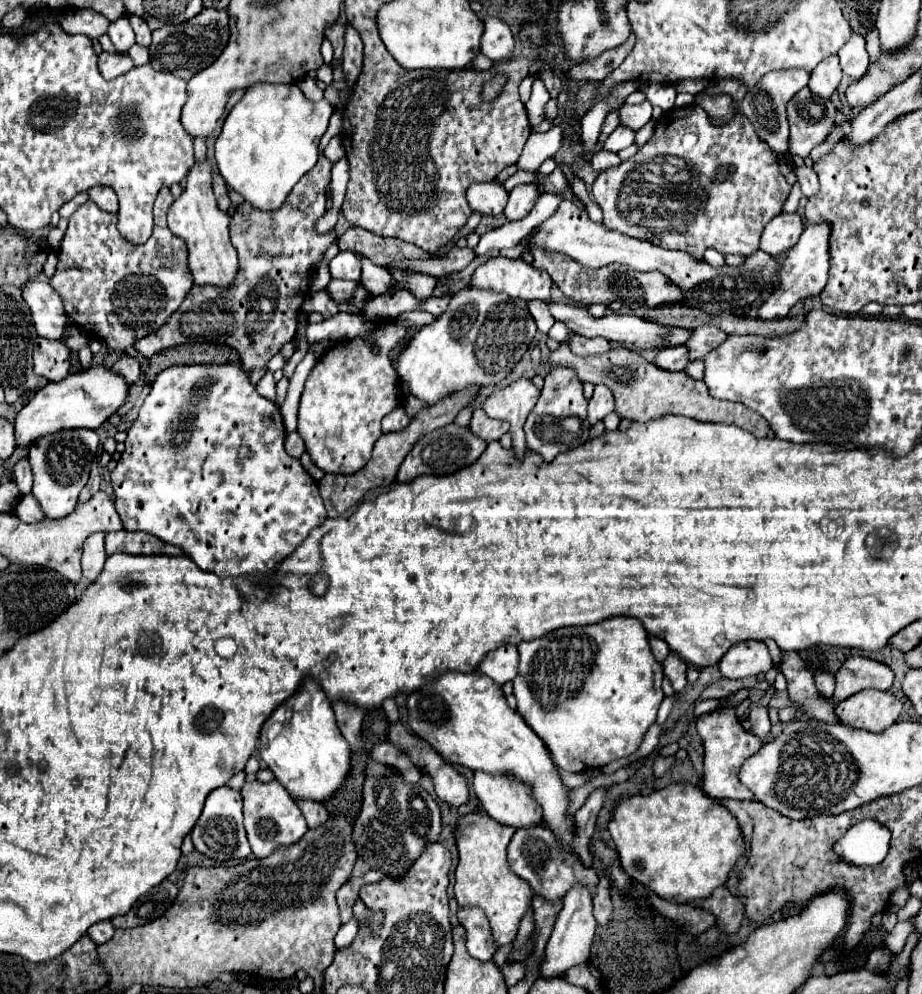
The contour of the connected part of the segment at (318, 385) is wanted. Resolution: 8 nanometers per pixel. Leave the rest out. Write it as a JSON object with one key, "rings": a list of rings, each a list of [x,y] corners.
{"rings":[[[395,319],[377,325],[375,339],[381,345],[381,353],[373,353],[371,347],[361,339],[351,339],[335,345],[323,359],[313,367],[305,381],[305,389],[299,403],[299,427],[297,433],[305,441],[307,453],[311,455],[311,461],[323,471],[323,473],[337,473],[337,475],[351,475],[359,471],[369,459],[375,441],[381,437],[381,419],[393,411],[401,401],[397,399],[397,375],[393,369],[393,363],[389,359],[389,351],[413,329],[399,327]]]}

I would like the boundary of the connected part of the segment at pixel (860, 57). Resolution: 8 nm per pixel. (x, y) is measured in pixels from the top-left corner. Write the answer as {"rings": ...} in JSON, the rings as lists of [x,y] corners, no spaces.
{"rings":[[[855,31],[851,33],[851,39],[839,51],[839,61],[845,77],[857,81],[865,75],[869,65],[869,55],[865,51],[865,39],[859,33]]]}

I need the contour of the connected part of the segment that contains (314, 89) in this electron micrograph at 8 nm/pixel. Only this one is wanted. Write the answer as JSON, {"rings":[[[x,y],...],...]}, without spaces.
{"rings":[[[305,77],[305,79],[299,79],[299,83],[295,83],[295,85],[303,91],[303,95],[305,95],[307,99],[311,99],[311,101],[323,99],[323,91],[321,91],[321,87],[317,85],[317,79]]]}

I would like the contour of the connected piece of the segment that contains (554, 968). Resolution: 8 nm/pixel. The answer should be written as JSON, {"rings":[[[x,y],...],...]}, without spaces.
{"rings":[[[577,883],[565,895],[563,909],[557,917],[553,935],[547,943],[547,959],[543,961],[541,977],[555,977],[555,975],[561,975],[563,971],[579,965],[579,963],[585,963],[589,959],[589,947],[591,947],[595,927],[597,927],[597,923],[595,923],[593,911],[591,911],[591,891],[585,885]]]}

